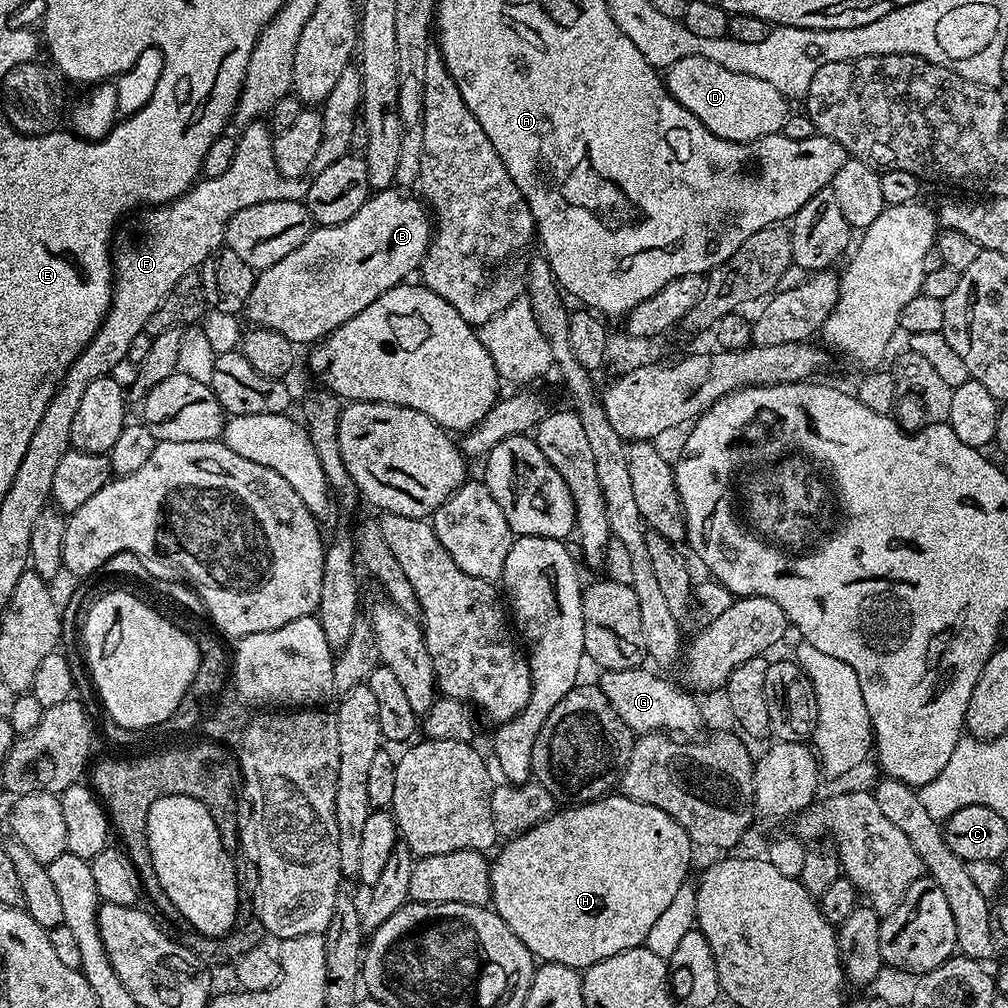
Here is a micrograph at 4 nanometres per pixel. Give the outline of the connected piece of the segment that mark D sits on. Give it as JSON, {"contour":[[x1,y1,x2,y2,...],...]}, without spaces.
{"contour":[[682,58,666,69,666,87,706,130,726,140,751,142,764,136,777,135,783,129,784,119,790,114,789,101,770,82,750,78,750,74,734,74,710,58]]}

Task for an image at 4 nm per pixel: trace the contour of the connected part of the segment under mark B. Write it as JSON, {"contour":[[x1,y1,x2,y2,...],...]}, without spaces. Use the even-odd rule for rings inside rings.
{"contour":[[400,190,376,192,369,195,362,210,358,210,354,218,346,218,346,222,333,228,313,227,312,233,306,242,302,242,302,246,298,246,298,250,286,254,282,262,263,269,257,275,246,309,246,316,252,319,251,323,258,328,281,332,297,346,312,346,366,310,366,306,386,294,386,290,405,283,411,277,408,275,411,272,413,275,424,263,434,231,429,209,415,195,408,195,412,194]]}

